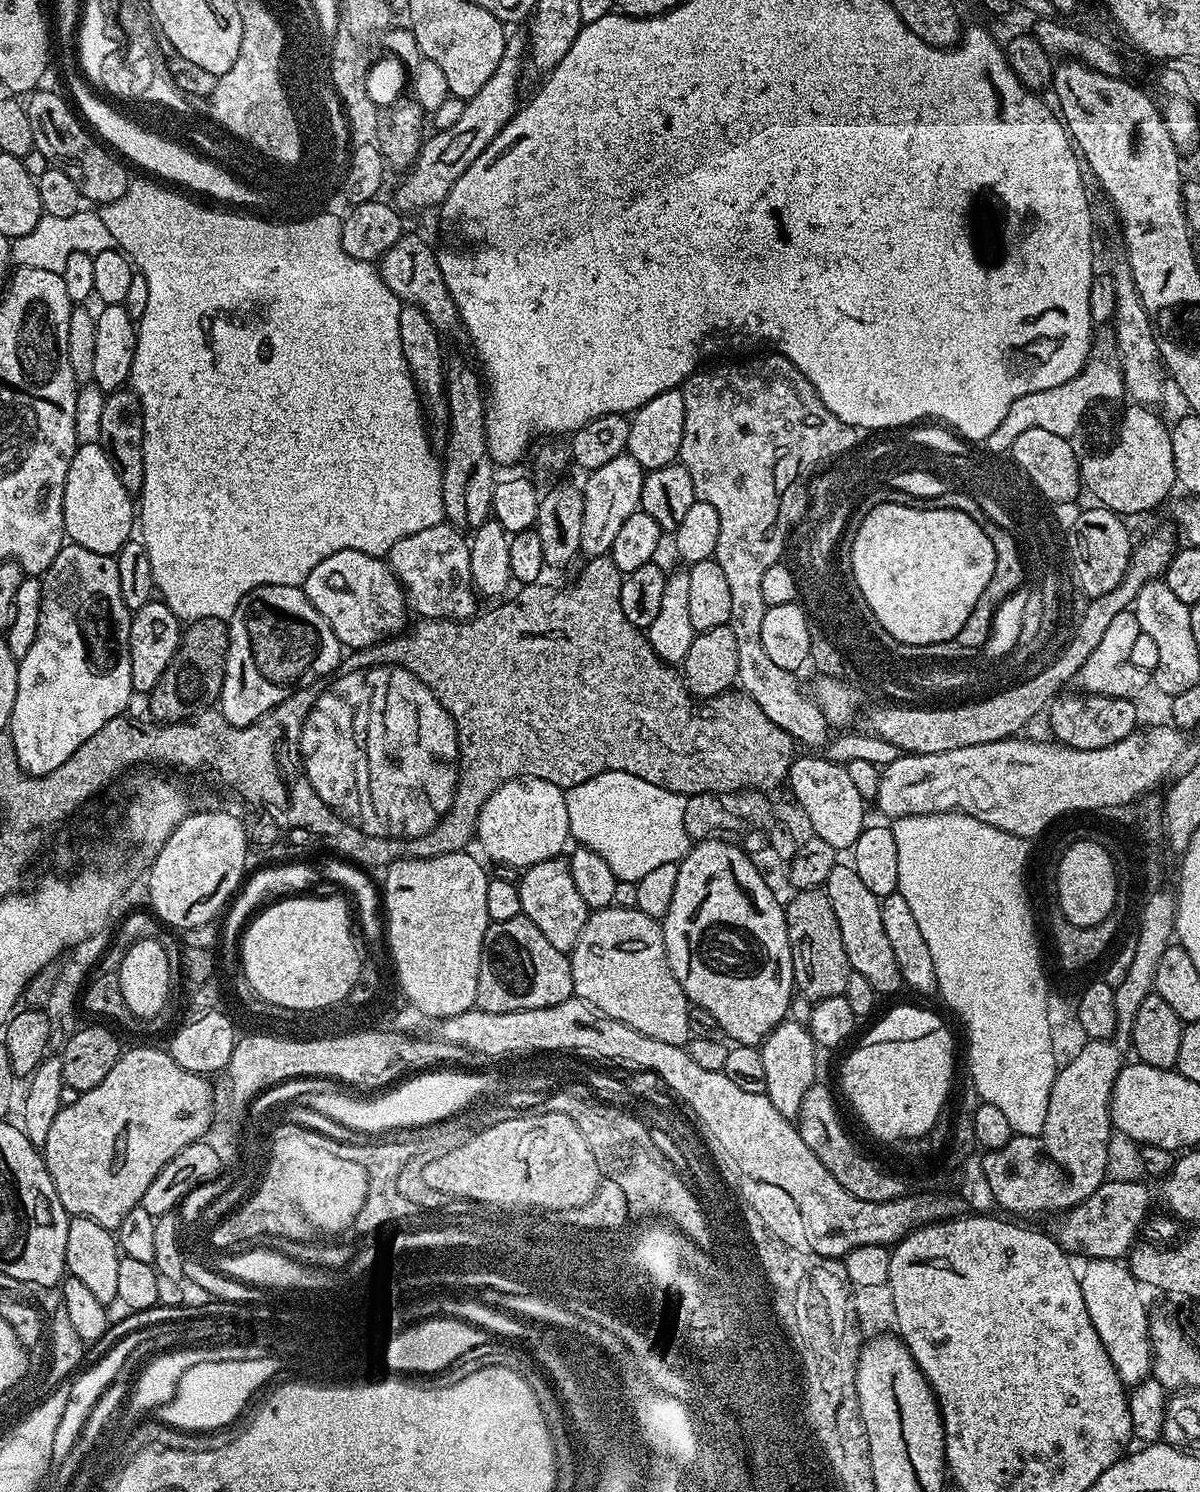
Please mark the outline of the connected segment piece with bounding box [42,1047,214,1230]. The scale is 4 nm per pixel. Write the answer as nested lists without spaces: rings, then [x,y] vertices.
[[[163,1047],[132,1048],[129,1052],[128,1049],[121,1051],[118,1062],[114,1062],[110,1074],[106,1074],[106,1078],[102,1078],[102,1082],[98,1082],[98,1086],[94,1086],[94,1090],[82,1092],[78,1102],[63,1105],[58,1118],[54,1118],[54,1122],[50,1126],[50,1135],[46,1137],[42,1155],[46,1170],[54,1182],[54,1190],[58,1190],[58,1202],[62,1202],[69,1217],[90,1218],[94,1222],[98,1222],[98,1226],[109,1230],[119,1228],[122,1218],[126,1218],[126,1214],[130,1214],[130,1210],[138,1207],[140,1199],[146,1194],[146,1186],[150,1186],[150,1178],[155,1178],[162,1170],[162,1166],[166,1166],[166,1162],[170,1162],[170,1158],[174,1158],[174,1154],[178,1154],[178,1142],[180,1142],[178,1140],[178,1122],[180,1122],[180,1118],[190,1112],[196,1112],[196,1110],[206,1114],[206,1104],[214,1104],[212,1084],[208,1080],[211,1079],[207,1075],[182,1070],[182,1066],[178,1066],[178,1062],[174,1062],[174,1058],[169,1056]]]

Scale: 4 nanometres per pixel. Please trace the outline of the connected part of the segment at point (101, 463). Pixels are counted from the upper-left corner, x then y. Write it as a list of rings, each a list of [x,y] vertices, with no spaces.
[[[99,443],[81,444],[76,449],[66,474],[64,491],[64,535],[94,554],[115,556],[134,532],[134,496],[122,486],[110,458],[100,449]]]

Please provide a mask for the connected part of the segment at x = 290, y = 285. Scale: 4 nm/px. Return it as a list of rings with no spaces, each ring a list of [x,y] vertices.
[[[133,179],[133,180],[132,180],[132,181],[131,181],[131,183],[129,183],[129,186],[128,186],[128,189],[126,189],[126,190],[125,190],[125,192],[124,192],[124,193],[123,193],[123,194],[121,194],[121,196],[120,196],[120,197],[119,197],[119,198],[118,198],[118,199],[116,199],[116,200],[115,200],[115,201],[114,201],[114,202],[110,202],[110,203],[109,203],[109,204],[105,204],[105,205],[103,205],[103,207],[101,207],[101,208],[100,208],[100,209],[99,209],[99,212],[98,212],[98,213],[99,213],[99,216],[100,216],[100,218],[101,218],[101,220],[102,220],[102,222],[104,222],[104,223],[105,223],[105,226],[106,226],[106,228],[107,228],[107,229],[108,229],[108,230],[110,230],[110,234],[112,234],[112,235],[113,235],[113,245],[115,245],[115,247],[116,247],[116,248],[117,248],[117,249],[119,249],[119,251],[121,251],[121,252],[123,252],[123,253],[125,253],[125,254],[127,254],[127,255],[128,255],[128,256],[129,256],[129,257],[130,257],[130,259],[131,259],[131,261],[132,261],[132,263],[133,263],[133,265],[134,265],[134,268],[135,268],[135,271],[136,271],[136,272],[137,272],[137,273],[139,273],[139,275],[141,275],[141,276],[144,276],[144,277],[145,277],[145,278],[146,278],[146,287],[147,287],[147,297],[146,297],[146,314],[142,314],[142,318],[141,318],[141,319],[140,319],[140,321],[139,321],[139,322],[138,322],[138,327],[137,327],[137,330],[136,330],[136,353],[135,353],[135,354],[134,354],[134,366],[133,366],[133,367],[132,367],[132,375],[131,375],[131,377],[130,377],[130,384],[131,384],[131,387],[132,387],[132,388],[133,388],[133,389],[134,389],[134,390],[135,390],[135,392],[136,392],[136,393],[137,393],[137,394],[138,394],[138,395],[140,395],[140,401],[141,401],[141,402],[142,402],[142,410],[143,410],[143,411],[144,411],[144,465],[145,465],[145,466],[146,466],[146,474],[145,474],[145,475],[144,475],[144,481],[143,481],[143,482],[142,482],[142,490],[141,490],[141,491],[140,491],[140,493],[139,493],[139,494],[138,494],[138,536],[139,536],[139,539],[141,539],[141,540],[143,540],[143,541],[144,541],[144,545],[145,545],[145,546],[146,546],[146,554],[150,554],[150,570],[154,570],[154,582],[155,582],[155,583],[156,583],[156,592],[157,592],[157,593],[158,593],[158,596],[159,596],[159,599],[161,599],[161,600],[163,600],[163,601],[164,601],[164,605],[166,605],[166,606],[167,606],[167,608],[169,608],[169,609],[170,609],[170,610],[171,610],[171,612],[173,612],[173,614],[175,614],[175,615],[176,615],[176,617],[178,617],[178,618],[179,618],[179,620],[180,620],[180,621],[182,621],[182,622],[191,622],[191,621],[194,621],[194,620],[201,620],[201,619],[202,619],[202,618],[218,618],[218,619],[219,619],[219,620],[223,620],[223,621],[225,621],[225,622],[227,622],[227,621],[229,621],[229,620],[231,620],[231,619],[232,619],[232,615],[233,615],[233,614],[234,614],[234,610],[235,610],[235,609],[236,609],[236,607],[237,607],[237,606],[238,606],[238,602],[239,602],[239,601],[240,601],[240,599],[242,599],[242,597],[244,597],[244,596],[245,596],[245,595],[246,595],[246,594],[247,594],[247,593],[248,593],[248,591],[249,591],[249,590],[251,590],[251,588],[257,588],[257,587],[258,587],[258,586],[262,586],[262,585],[263,585],[263,584],[269,584],[269,585],[270,585],[270,586],[294,586],[294,587],[295,587],[295,588],[299,588],[299,587],[301,587],[301,586],[303,586],[303,584],[304,584],[304,583],[305,583],[305,582],[306,582],[306,578],[307,578],[307,577],[308,577],[308,575],[309,575],[309,574],[310,574],[310,570],[314,570],[314,566],[318,566],[318,562],[322,562],[322,558],[330,558],[330,554],[338,554],[338,550],[358,550],[358,551],[359,551],[359,552],[365,552],[365,553],[366,553],[366,554],[370,554],[370,555],[371,555],[371,556],[378,556],[378,557],[381,557],[381,558],[384,558],[384,557],[387,557],[387,555],[388,555],[388,551],[389,551],[389,550],[390,550],[390,546],[394,546],[394,542],[398,542],[398,538],[402,538],[402,537],[403,537],[403,536],[405,536],[405,535],[406,535],[406,534],[418,534],[418,530],[426,530],[426,526],[434,526],[434,525],[435,525],[435,524],[442,524],[442,523],[445,523],[445,520],[446,520],[446,519],[445,519],[445,512],[444,512],[444,506],[443,506],[443,474],[442,474],[442,472],[441,472],[441,469],[442,469],[442,460],[441,460],[441,457],[440,457],[440,456],[439,456],[439,455],[437,455],[437,454],[436,454],[436,456],[435,456],[435,454],[434,454],[434,453],[432,453],[432,447],[434,447],[434,444],[433,444],[433,441],[432,441],[432,440],[431,440],[431,439],[430,439],[430,428],[429,428],[429,425],[428,425],[428,424],[427,424],[427,423],[426,423],[426,413],[425,413],[425,411],[424,411],[424,409],[423,409],[423,407],[422,407],[422,401],[421,401],[421,398],[420,398],[420,396],[419,396],[419,394],[417,394],[417,393],[416,393],[416,384],[415,384],[415,383],[414,383],[414,381],[412,381],[412,371],[410,371],[410,370],[409,370],[409,369],[408,369],[408,367],[407,367],[407,366],[406,366],[406,358],[405,358],[405,357],[404,357],[404,355],[403,355],[403,354],[402,354],[402,338],[398,338],[398,314],[399,314],[399,313],[400,313],[400,310],[401,310],[401,307],[402,307],[402,301],[401,301],[401,300],[399,300],[399,298],[398,298],[398,297],[396,297],[396,296],[395,296],[395,295],[394,295],[394,294],[393,294],[393,293],[392,293],[392,291],[391,291],[391,290],[390,290],[390,288],[389,288],[389,287],[388,287],[388,286],[386,286],[386,282],[382,282],[382,278],[381,278],[381,277],[380,277],[380,273],[379,273],[379,271],[378,271],[378,268],[377,268],[377,265],[376,265],[376,264],[375,264],[375,263],[372,263],[372,262],[369,262],[369,261],[366,261],[366,260],[359,260],[359,259],[358,259],[358,258],[350,258],[350,254],[346,254],[346,250],[342,250],[342,220],[341,220],[341,217],[340,217],[340,216],[339,216],[339,215],[338,215],[338,216],[337,216],[337,217],[336,217],[336,216],[335,216],[335,214],[334,214],[334,213],[332,213],[332,212],[320,212],[320,213],[318,213],[318,214],[317,214],[317,216],[312,216],[312,215],[313,215],[313,214],[308,214],[308,215],[305,215],[305,216],[304,216],[304,217],[303,217],[303,218],[292,218],[292,219],[289,219],[289,220],[288,220],[288,221],[287,221],[287,222],[280,222],[280,223],[284,223],[284,224],[275,224],[275,222],[274,222],[274,221],[272,221],[272,220],[259,220],[259,218],[258,218],[258,217],[256,217],[256,216],[243,216],[243,214],[242,214],[242,213],[240,213],[240,212],[243,212],[243,211],[240,211],[240,210],[228,210],[228,211],[232,211],[232,212],[219,212],[219,210],[218,210],[218,209],[216,209],[216,208],[203,208],[203,206],[202,206],[202,205],[200,205],[200,204],[195,204],[195,202],[194,202],[194,201],[192,201],[192,200],[187,200],[187,198],[186,198],[186,197],[184,197],[184,196],[183,196],[183,194],[184,194],[184,195],[185,195],[185,193],[184,193],[184,192],[183,192],[183,191],[180,191],[180,190],[172,190],[172,191],[176,191],[176,192],[167,192],[167,190],[166,190],[166,189],[164,189],[164,188],[159,188],[159,186],[158,186],[158,185],[156,185],[156,184],[151,184],[151,182],[150,182],[150,181],[148,181],[148,180],[136,180],[136,179]]]

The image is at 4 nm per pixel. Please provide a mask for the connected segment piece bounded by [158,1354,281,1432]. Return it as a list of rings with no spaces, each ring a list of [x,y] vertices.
[[[253,1354],[248,1360],[215,1360],[201,1362],[192,1368],[182,1382],[178,1382],[176,1393],[158,1409],[158,1416],[172,1426],[185,1430],[208,1432],[217,1425],[225,1425],[237,1419],[247,1409],[249,1400],[268,1382],[275,1381],[281,1371],[281,1362],[275,1355]]]

